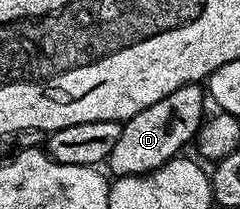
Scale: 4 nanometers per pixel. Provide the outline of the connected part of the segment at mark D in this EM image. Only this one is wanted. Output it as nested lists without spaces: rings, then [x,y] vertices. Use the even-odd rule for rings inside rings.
[[[200,85],[180,86],[175,88],[175,92],[171,92],[171,96],[167,96],[163,100],[159,100],[155,104],[151,104],[151,108],[143,108],[143,112],[139,112],[135,116],[131,116],[123,123],[119,132],[119,140],[115,144],[115,148],[111,148],[107,159],[108,173],[110,175],[122,178],[123,176],[135,176],[136,174],[150,174],[153,170],[160,170],[168,167],[169,162],[185,145],[192,143],[197,137],[197,132],[201,128],[201,123],[206,117],[205,102],[207,106],[207,94]]]

